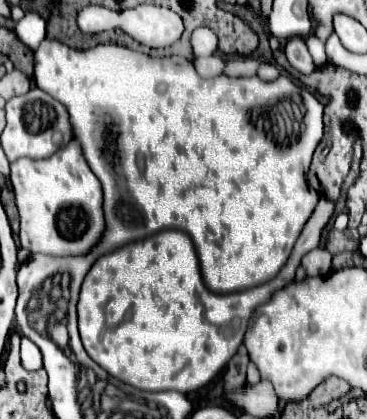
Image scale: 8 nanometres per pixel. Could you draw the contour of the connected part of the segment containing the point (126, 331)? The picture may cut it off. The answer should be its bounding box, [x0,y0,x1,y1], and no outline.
[77,199,333,393]

